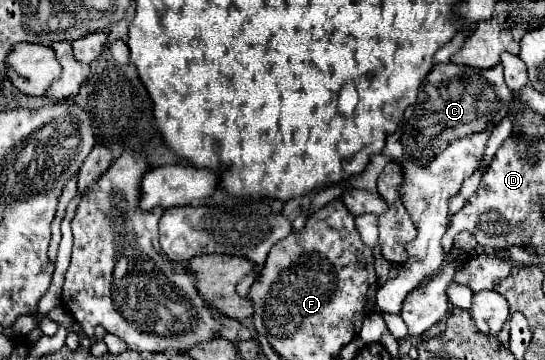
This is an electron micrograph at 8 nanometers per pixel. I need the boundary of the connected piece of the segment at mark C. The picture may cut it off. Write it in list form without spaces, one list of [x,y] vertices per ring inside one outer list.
[[[440,63],[424,79],[424,85],[418,93],[416,103],[406,109],[402,121],[398,123],[398,129],[386,137],[382,155],[386,155],[388,159],[402,165],[404,179],[402,179],[402,189],[400,189],[400,201],[406,207],[410,219],[414,221],[418,235],[414,241],[404,245],[408,259],[406,259],[406,263],[402,263],[398,267],[398,275],[394,279],[386,281],[384,287],[380,287],[376,293],[376,305],[382,311],[400,313],[406,295],[440,271],[440,265],[444,261],[440,239],[448,227],[448,199],[452,195],[456,195],[462,181],[478,169],[478,163],[482,159],[482,153],[484,153],[484,147],[486,147],[486,141],[488,141],[492,129],[506,117],[506,103],[510,103],[510,97],[512,97],[512,91],[504,83],[502,65],[492,67],[492,69],[474,69],[474,67],[466,67],[466,65]]]

